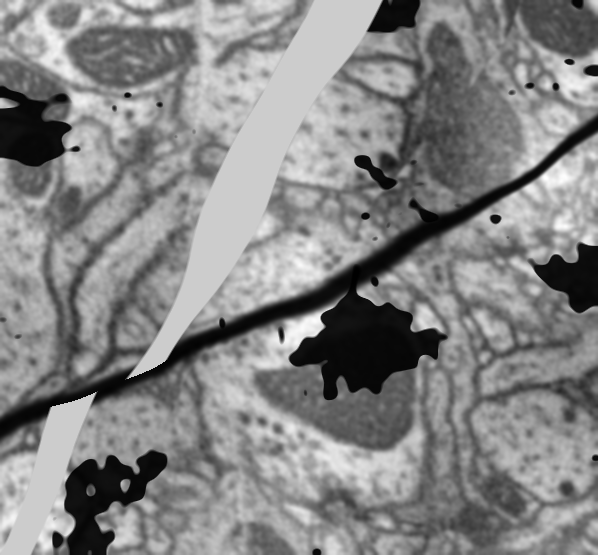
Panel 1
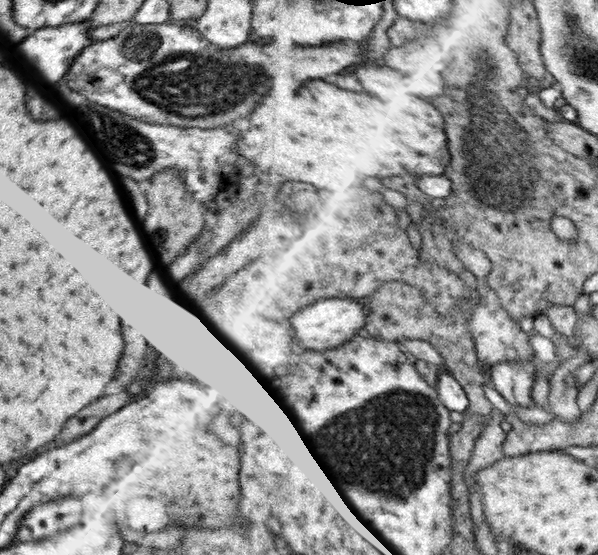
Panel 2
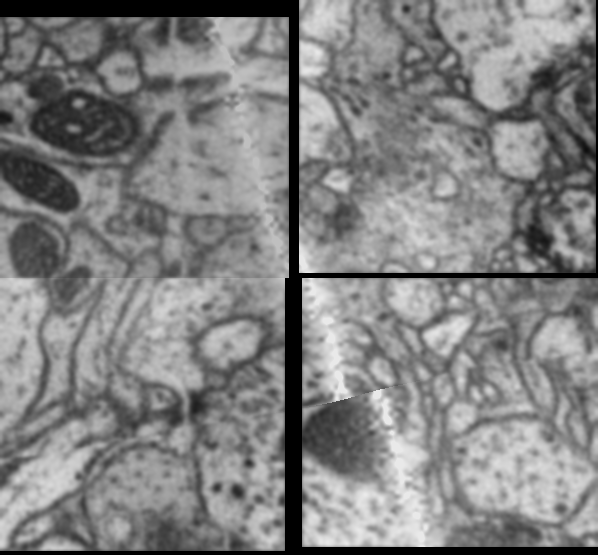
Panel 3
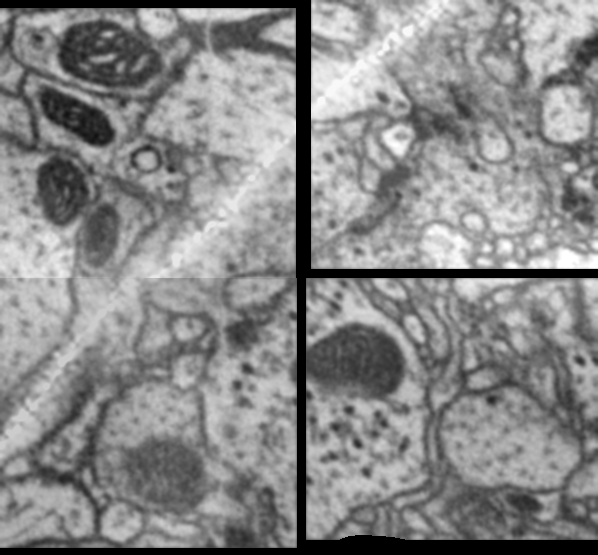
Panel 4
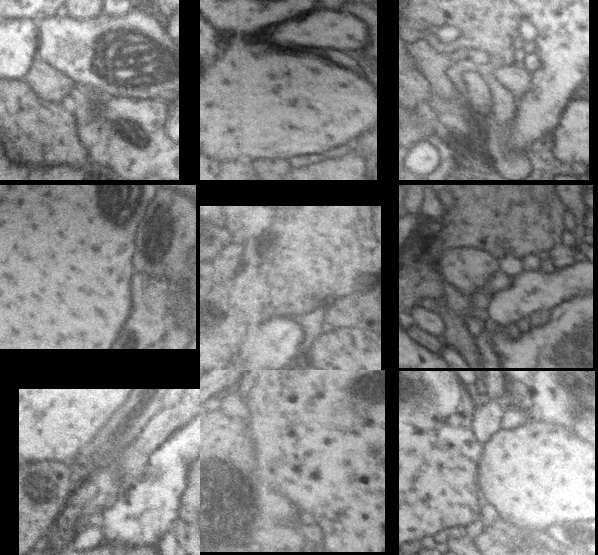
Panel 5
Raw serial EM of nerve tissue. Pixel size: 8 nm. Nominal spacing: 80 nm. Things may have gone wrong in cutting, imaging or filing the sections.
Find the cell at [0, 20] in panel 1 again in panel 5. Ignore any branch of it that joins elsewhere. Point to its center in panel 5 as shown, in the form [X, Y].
[7, 50]

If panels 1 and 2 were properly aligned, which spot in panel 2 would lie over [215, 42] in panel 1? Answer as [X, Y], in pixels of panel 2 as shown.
[291, 78]

